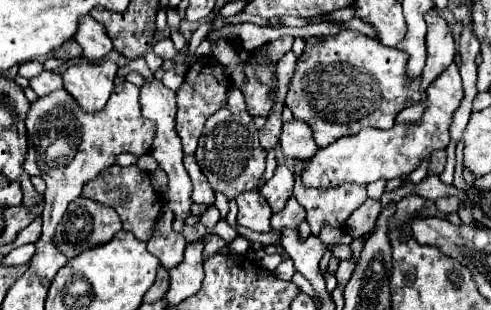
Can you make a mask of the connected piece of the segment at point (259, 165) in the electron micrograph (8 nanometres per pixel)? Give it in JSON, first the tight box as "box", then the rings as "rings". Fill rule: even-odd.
{"box":[196,87,266,199],"rings":[[[230,87],[228,105],[206,121],[204,133],[198,141],[196,161],[202,173],[208,177],[212,189],[222,191],[228,199],[256,189],[256,183],[266,169],[266,151],[258,143],[258,129],[252,123],[252,115],[248,115],[244,107],[244,95],[240,89]]]}

